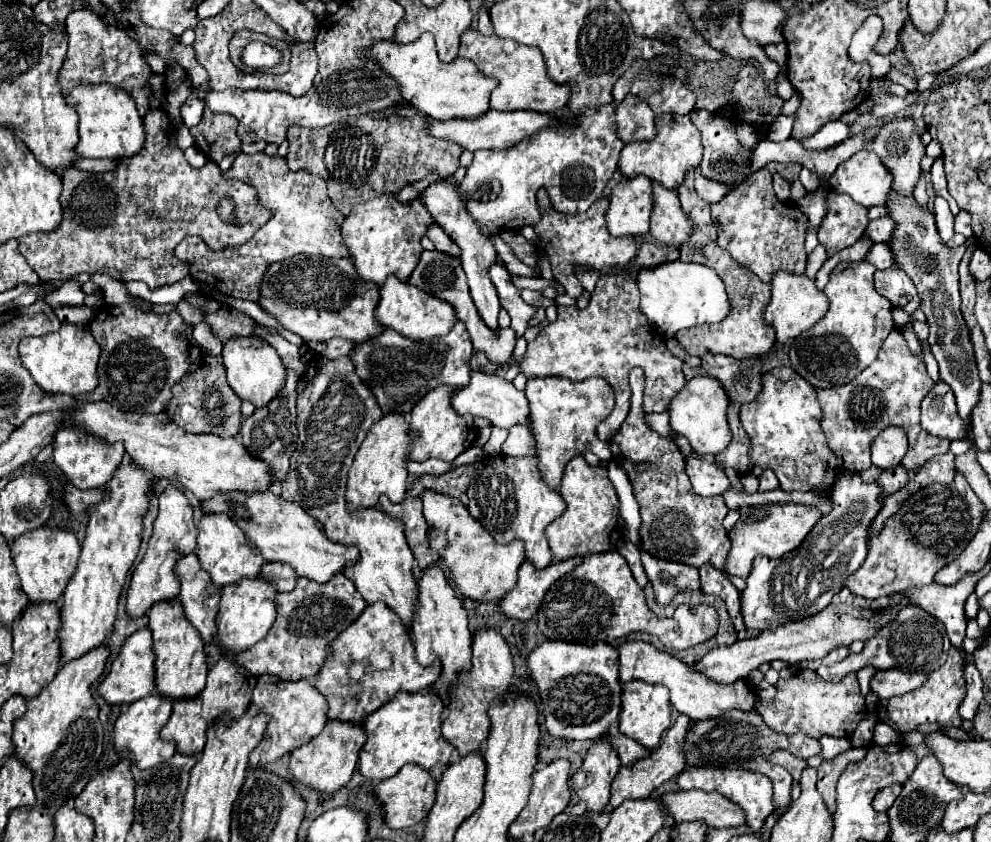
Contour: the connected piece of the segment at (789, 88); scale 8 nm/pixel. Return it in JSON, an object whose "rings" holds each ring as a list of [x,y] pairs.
{"rings":[[[781,67],[779,69],[779,77],[775,79],[775,83],[777,83],[777,95],[781,97],[781,99],[789,99],[791,95],[793,95],[793,91],[795,91],[795,87],[791,85],[791,81],[787,79],[787,75],[785,75],[785,69]]]}

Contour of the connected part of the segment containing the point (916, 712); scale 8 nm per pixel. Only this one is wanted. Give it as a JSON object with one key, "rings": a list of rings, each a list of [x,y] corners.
{"rings":[[[951,647],[947,663],[939,667],[933,675],[927,675],[927,681],[925,685],[921,685],[921,689],[915,689],[907,695],[891,697],[887,705],[877,707],[877,717],[897,733],[909,733],[921,723],[941,723],[947,727],[961,727],[961,717],[957,713],[957,707],[959,707],[959,701],[965,697],[965,691],[967,691],[965,685],[967,681],[963,677],[961,651],[957,647]]]}

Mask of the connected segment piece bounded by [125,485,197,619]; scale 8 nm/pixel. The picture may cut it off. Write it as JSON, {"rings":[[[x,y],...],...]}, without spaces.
{"rings":[[[169,485],[159,495],[159,515],[153,523],[153,535],[149,539],[149,547],[145,551],[143,561],[135,567],[127,589],[125,611],[131,619],[139,619],[141,615],[145,615],[155,601],[167,601],[179,597],[179,579],[173,573],[173,565],[179,559],[179,553],[187,555],[195,551],[195,537],[197,537],[197,527],[193,523],[191,503],[177,487]]]}

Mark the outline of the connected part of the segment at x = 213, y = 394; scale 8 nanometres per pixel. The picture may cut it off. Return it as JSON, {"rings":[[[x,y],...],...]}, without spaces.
{"rings":[[[203,355],[197,361],[201,363],[197,369],[189,371],[185,377],[181,377],[173,387],[173,399],[167,405],[169,417],[183,425],[191,433],[215,433],[219,437],[233,437],[239,431],[239,425],[243,421],[241,417],[241,399],[231,391],[225,379],[225,365],[221,355]]]}

